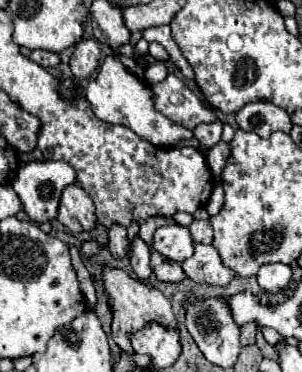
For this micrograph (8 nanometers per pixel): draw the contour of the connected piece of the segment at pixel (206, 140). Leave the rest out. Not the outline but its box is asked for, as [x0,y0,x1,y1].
[194,122,222,148]

